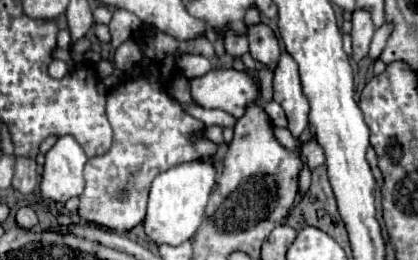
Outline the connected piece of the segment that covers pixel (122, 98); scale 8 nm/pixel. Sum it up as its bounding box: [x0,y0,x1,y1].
[78,23,218,231]

